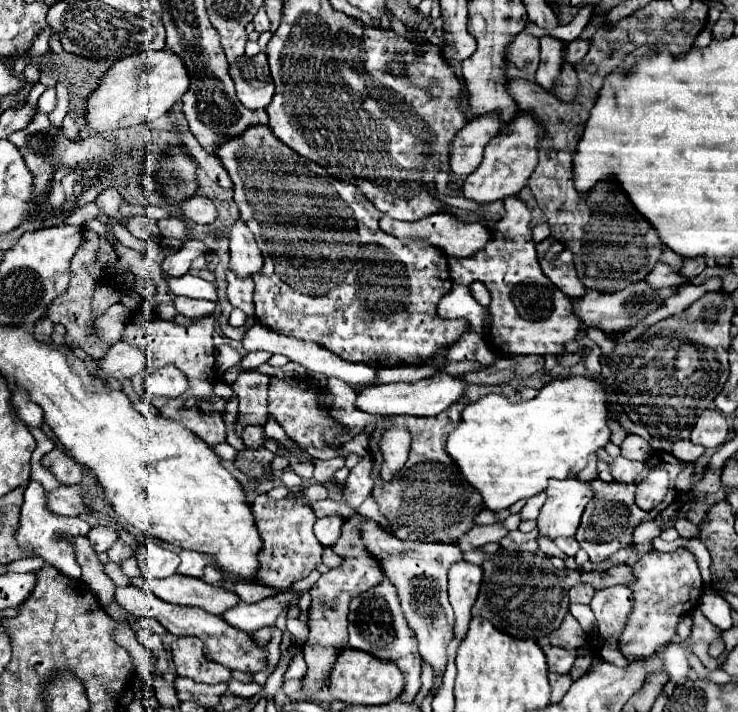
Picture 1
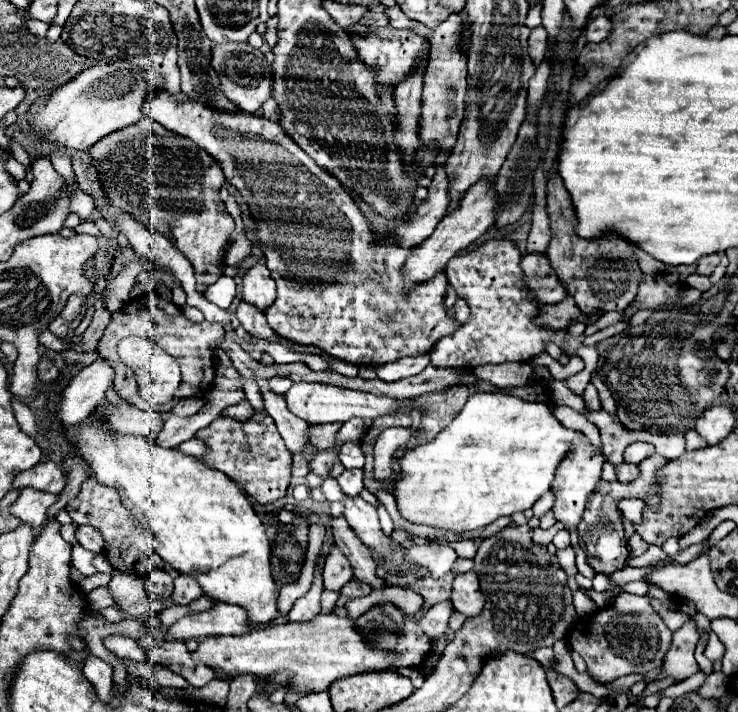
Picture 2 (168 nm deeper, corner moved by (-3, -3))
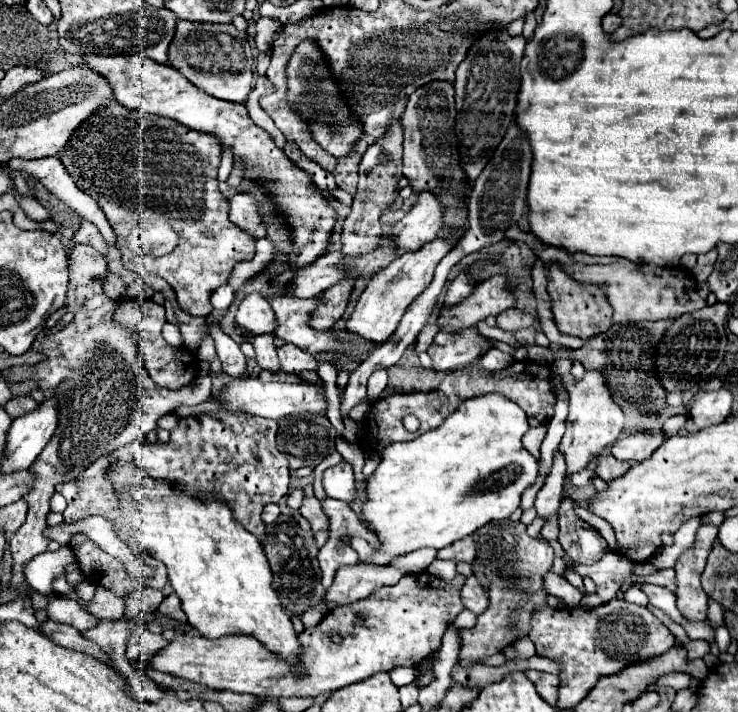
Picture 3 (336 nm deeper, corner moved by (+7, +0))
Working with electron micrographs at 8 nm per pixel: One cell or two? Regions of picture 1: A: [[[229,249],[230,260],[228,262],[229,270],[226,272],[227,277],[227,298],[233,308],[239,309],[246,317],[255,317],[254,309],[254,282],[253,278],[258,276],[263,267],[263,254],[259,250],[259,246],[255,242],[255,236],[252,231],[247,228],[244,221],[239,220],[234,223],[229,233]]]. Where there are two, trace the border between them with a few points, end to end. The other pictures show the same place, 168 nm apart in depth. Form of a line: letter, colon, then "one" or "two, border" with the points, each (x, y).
A: two, border (229, 271), (242, 279), (245, 277), (252, 278)

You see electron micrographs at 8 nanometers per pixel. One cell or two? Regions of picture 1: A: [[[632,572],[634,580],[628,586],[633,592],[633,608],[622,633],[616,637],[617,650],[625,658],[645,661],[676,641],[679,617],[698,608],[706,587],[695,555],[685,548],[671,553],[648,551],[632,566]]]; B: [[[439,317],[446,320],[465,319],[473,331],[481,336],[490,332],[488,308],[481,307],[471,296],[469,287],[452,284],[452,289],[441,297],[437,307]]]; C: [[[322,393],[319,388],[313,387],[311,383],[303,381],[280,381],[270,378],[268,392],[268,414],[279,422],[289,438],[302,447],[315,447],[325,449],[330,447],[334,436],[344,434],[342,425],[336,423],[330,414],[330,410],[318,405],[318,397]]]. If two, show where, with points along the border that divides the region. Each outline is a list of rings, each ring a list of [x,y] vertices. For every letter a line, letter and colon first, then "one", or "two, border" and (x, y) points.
A: one
B: one
C: one

